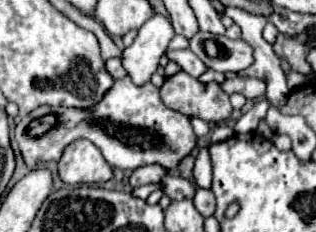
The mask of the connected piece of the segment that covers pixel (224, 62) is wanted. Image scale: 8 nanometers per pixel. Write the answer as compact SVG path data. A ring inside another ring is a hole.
M199 31L189 41L189 49L215 71L243 71L253 65L253 47L243 39Z

